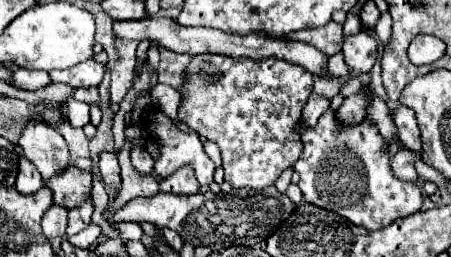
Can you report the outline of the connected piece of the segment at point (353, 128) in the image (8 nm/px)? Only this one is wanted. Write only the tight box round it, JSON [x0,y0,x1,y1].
[294,109,422,231]

